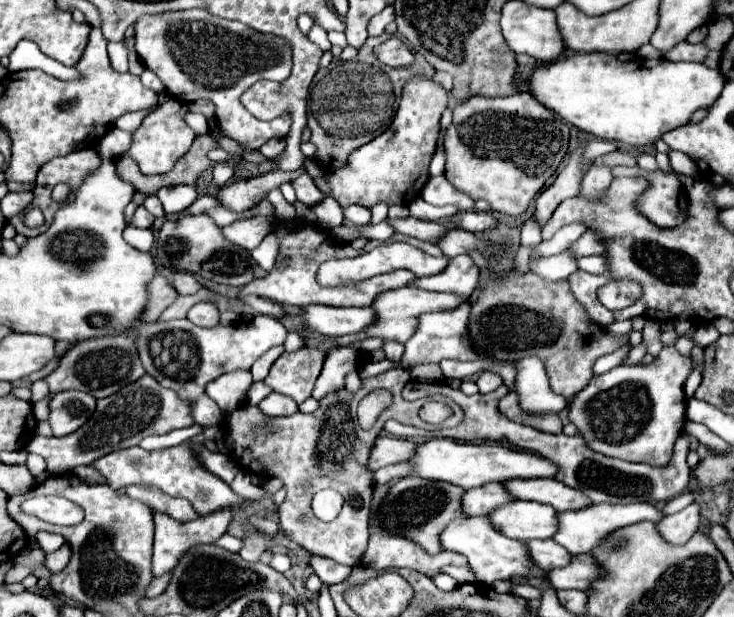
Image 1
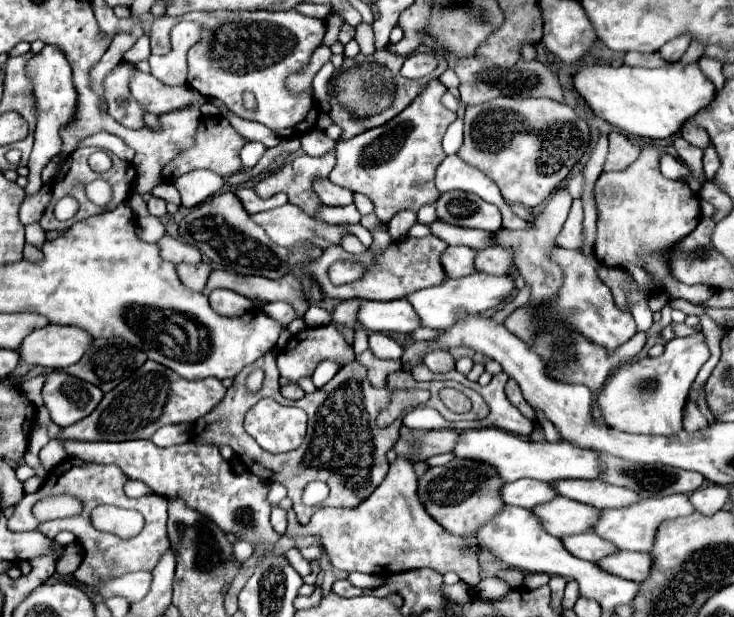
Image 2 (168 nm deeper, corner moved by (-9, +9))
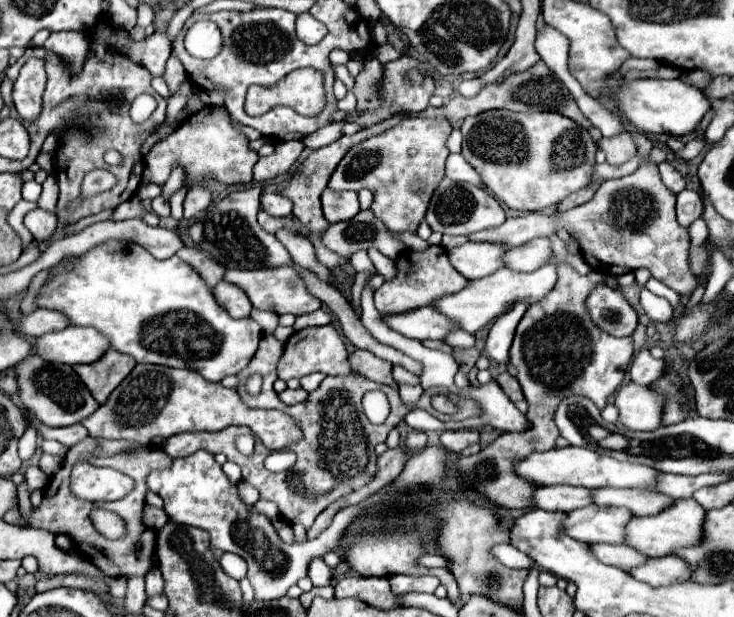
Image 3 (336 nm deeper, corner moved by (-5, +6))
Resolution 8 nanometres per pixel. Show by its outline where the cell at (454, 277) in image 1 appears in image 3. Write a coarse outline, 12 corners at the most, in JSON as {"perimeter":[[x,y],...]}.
{"perimeter":[[532,239],[504,253],[512,271],[534,271],[548,263],[548,239]]}

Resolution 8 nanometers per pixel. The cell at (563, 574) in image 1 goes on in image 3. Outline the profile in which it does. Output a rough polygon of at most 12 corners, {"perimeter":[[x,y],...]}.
{"perimeter":[[674,555],[630,569],[652,587],[688,581],[690,567]]}

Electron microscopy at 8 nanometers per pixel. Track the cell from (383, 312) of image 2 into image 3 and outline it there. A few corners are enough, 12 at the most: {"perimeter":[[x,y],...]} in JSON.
{"perimeter":[[436,309],[382,315],[412,339],[444,339],[458,329]]}

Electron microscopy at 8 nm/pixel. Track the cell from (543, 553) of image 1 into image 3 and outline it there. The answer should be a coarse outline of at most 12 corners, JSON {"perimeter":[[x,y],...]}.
{"perimeter":[[588,545],[606,563],[630,571],[648,557],[628,545]]}

